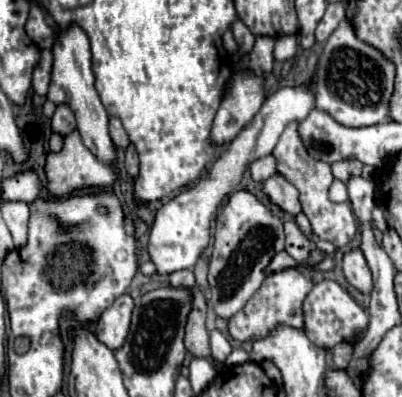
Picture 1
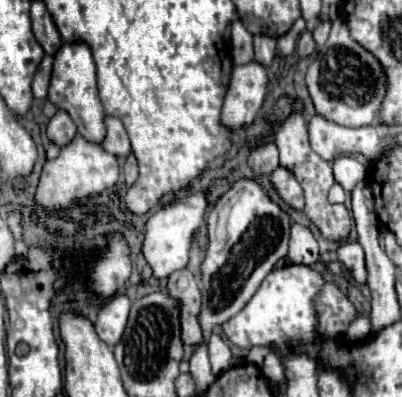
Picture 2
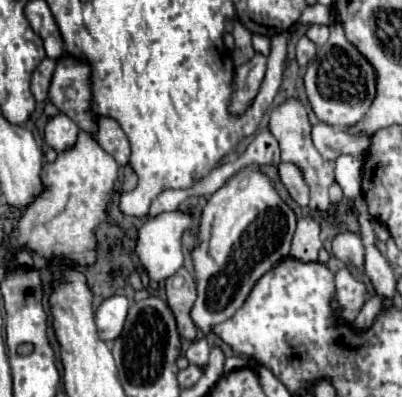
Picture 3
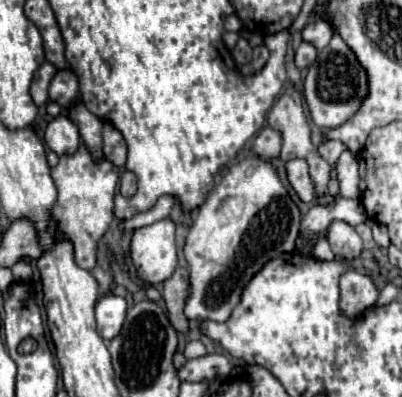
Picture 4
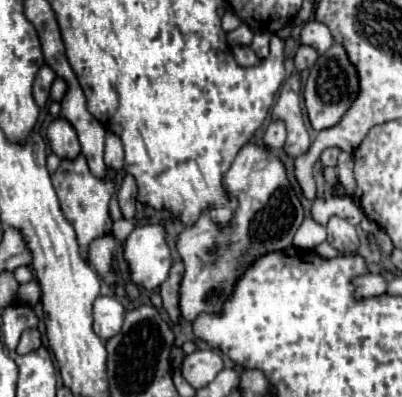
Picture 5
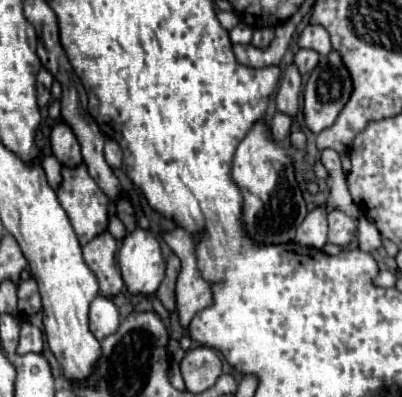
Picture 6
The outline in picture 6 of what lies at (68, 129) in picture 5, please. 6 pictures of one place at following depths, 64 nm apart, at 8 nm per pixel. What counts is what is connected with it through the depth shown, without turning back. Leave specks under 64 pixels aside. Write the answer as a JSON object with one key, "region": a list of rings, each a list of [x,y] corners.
{"region":[[[56,124],[52,128],[50,134],[50,144],[52,144],[52,152],[58,158],[58,162],[66,168],[76,168],[78,164],[82,164],[82,156],[80,156],[80,146],[78,140],[74,136],[74,132],[70,130],[68,124]]]}

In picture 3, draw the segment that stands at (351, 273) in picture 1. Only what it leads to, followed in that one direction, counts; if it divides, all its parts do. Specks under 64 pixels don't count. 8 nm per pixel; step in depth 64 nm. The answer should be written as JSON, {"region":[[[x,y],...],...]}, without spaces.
{"region":[[[340,230],[332,240],[332,254],[344,264],[354,264],[356,268],[364,266],[364,244],[354,232]]]}

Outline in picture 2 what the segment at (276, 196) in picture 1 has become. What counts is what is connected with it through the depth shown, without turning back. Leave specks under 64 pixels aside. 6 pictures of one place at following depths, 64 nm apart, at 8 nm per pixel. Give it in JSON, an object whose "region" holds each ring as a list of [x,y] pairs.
{"region":[[[278,166],[274,172],[272,172],[272,184],[274,188],[278,190],[278,194],[296,210],[304,210],[304,190],[300,186],[300,182],[296,180],[296,176],[284,168],[284,166]]]}

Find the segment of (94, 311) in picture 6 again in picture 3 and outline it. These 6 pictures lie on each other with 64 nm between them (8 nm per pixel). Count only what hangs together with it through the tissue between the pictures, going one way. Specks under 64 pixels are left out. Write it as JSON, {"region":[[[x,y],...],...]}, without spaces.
{"region":[[[110,296],[106,298],[96,310],[96,326],[98,334],[104,342],[116,340],[120,336],[124,320],[128,312],[128,298],[126,296]]]}

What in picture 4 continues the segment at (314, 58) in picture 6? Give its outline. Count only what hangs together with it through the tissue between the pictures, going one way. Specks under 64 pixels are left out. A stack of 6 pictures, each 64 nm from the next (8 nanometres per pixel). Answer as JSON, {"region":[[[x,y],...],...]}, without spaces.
{"region":[[[302,42],[296,50],[296,66],[298,68],[308,68],[308,66],[314,64],[314,60],[316,60],[316,48],[308,42]]]}

